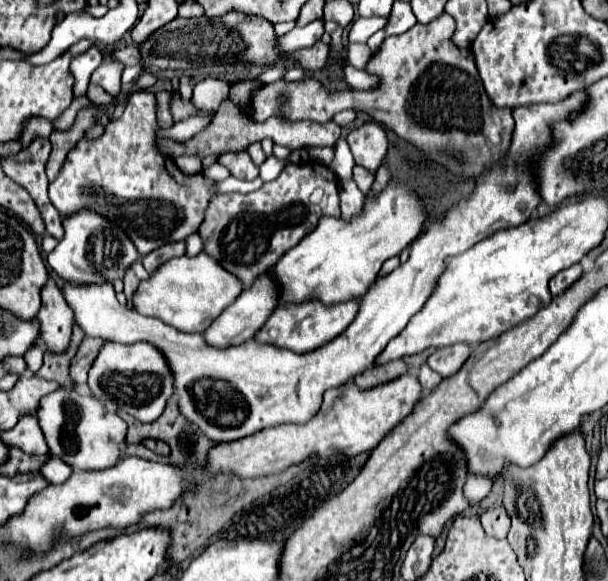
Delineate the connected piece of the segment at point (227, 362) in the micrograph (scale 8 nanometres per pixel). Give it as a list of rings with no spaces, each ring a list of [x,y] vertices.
[[[577,91],[561,103],[541,103],[513,109],[515,129],[509,155],[503,161],[505,165],[495,165],[487,171],[481,181],[477,181],[469,199],[453,205],[441,221],[433,223],[427,233],[413,243],[407,263],[399,265],[393,273],[377,279],[369,287],[363,295],[355,321],[339,337],[305,355],[255,341],[245,341],[243,345],[229,349],[215,349],[207,345],[199,333],[181,333],[159,319],[127,309],[117,301],[111,283],[75,285],[65,281],[61,289],[63,297],[75,313],[75,323],[87,337],[119,343],[149,341],[151,345],[157,345],[157,349],[165,353],[169,369],[173,369],[173,385],[179,395],[177,405],[181,415],[189,423],[197,425],[211,441],[235,441],[265,427],[305,423],[317,413],[321,397],[329,387],[343,385],[363,373],[385,349],[385,345],[425,305],[447,257],[459,255],[495,231],[517,227],[531,217],[541,199],[537,197],[537,185],[527,165],[551,143],[551,123],[567,119],[573,111],[579,111],[583,103],[585,93]]]

